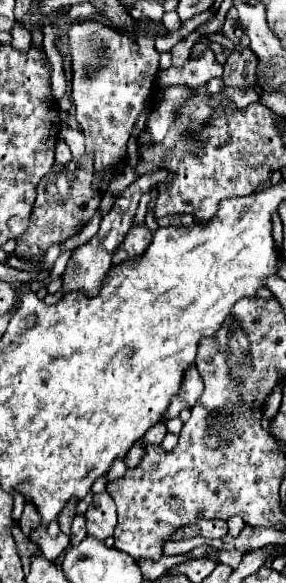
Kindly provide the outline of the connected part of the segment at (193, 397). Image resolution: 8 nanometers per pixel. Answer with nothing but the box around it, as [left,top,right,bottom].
[165,365,205,419]

